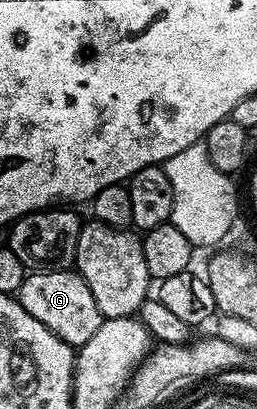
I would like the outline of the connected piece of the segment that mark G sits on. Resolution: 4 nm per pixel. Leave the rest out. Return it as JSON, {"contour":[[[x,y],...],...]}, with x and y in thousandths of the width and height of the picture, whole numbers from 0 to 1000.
{"contour":[[[132,660],[105,672],[78,699],[62,729],[140,778],[140,787],[171,787],[202,817],[218,817],[249,836],[280,846],[315,846],[374,817],[401,787],[401,773],[374,748],[374,729],[358,729],[358,709],[327,689],[327,680],[288,660]]]}

